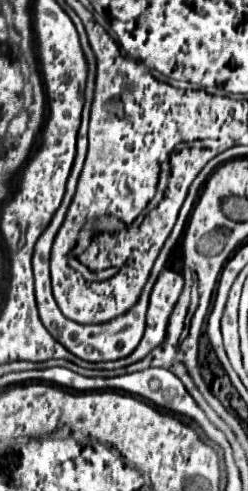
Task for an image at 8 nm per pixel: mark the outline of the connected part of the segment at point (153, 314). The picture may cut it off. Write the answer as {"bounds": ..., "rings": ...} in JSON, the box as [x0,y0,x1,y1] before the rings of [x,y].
{"bounds":[144,270,184,338],"rings":[[[164,270],[158,276],[158,282],[150,296],[144,338],[166,338],[168,320],[182,294],[182,288],[184,288],[184,278],[178,272]]]}

